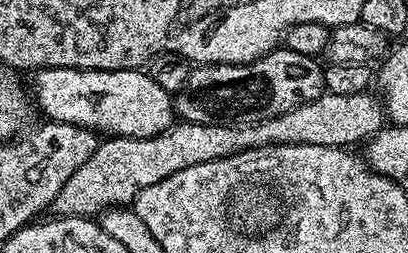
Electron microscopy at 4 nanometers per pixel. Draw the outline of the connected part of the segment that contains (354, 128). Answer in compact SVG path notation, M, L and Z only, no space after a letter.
M324 93L316 97L316 101L308 101L280 117L272 117L268 121L259 123L245 123L239 127L228 125L200 125L199 123L175 122L169 131L160 133L156 137L106 137L99 142L98 147L76 169L76 173L68 179L68 185L54 198L52 211L58 217L98 217L102 212L112 207L125 207L133 204L134 199L148 185L156 185L172 173L180 173L180 169L192 169L192 165L204 165L204 161L220 161L220 157L235 155L238 151L247 151L257 147L271 147L272 145L328 145L329 147L353 148L353 143L365 144L372 136L378 134L387 126L388 116L385 106L377 94L364 93Z

